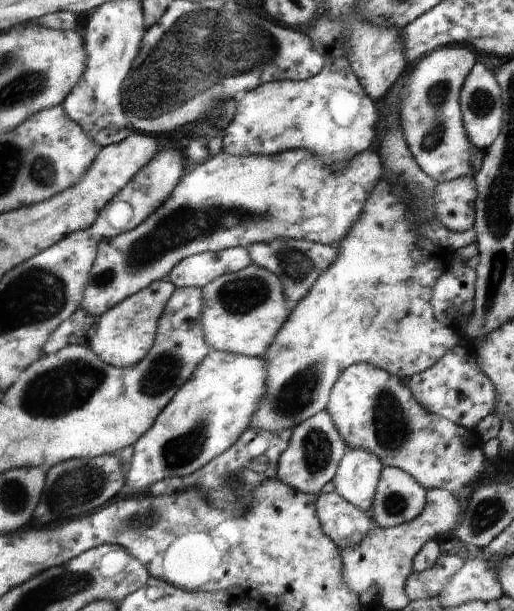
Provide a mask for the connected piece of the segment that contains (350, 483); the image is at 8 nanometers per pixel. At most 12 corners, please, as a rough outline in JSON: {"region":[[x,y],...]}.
{"region":[[363,449],[341,458],[335,492],[370,514],[380,459]]}

